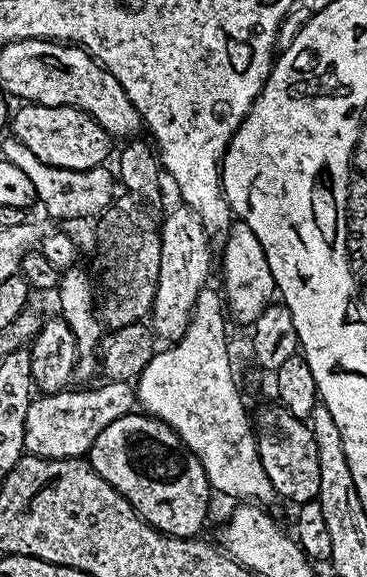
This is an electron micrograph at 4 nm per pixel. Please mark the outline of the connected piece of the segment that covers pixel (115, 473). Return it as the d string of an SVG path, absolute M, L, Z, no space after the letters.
M152 413L125 414L119 420L107 424L107 428L95 436L95 444L89 449L87 461L94 472L117 489L133 505L133 511L159 533L169 534L173 538L195 538L202 533L201 525L209 514L209 494L211 495L203 464L199 464L197 457L185 448L178 434Z

